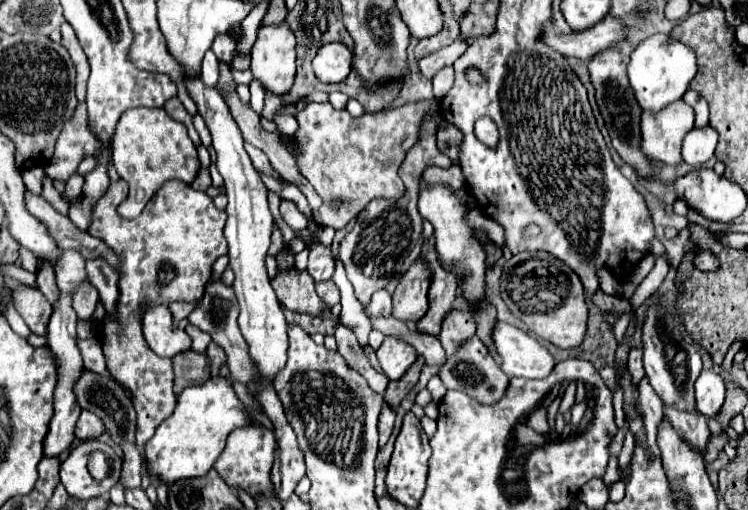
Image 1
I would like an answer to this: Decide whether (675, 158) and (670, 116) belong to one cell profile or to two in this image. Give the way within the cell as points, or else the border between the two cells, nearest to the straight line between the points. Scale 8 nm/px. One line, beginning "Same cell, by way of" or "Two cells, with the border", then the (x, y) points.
Same cell, by way of (672, 137)

